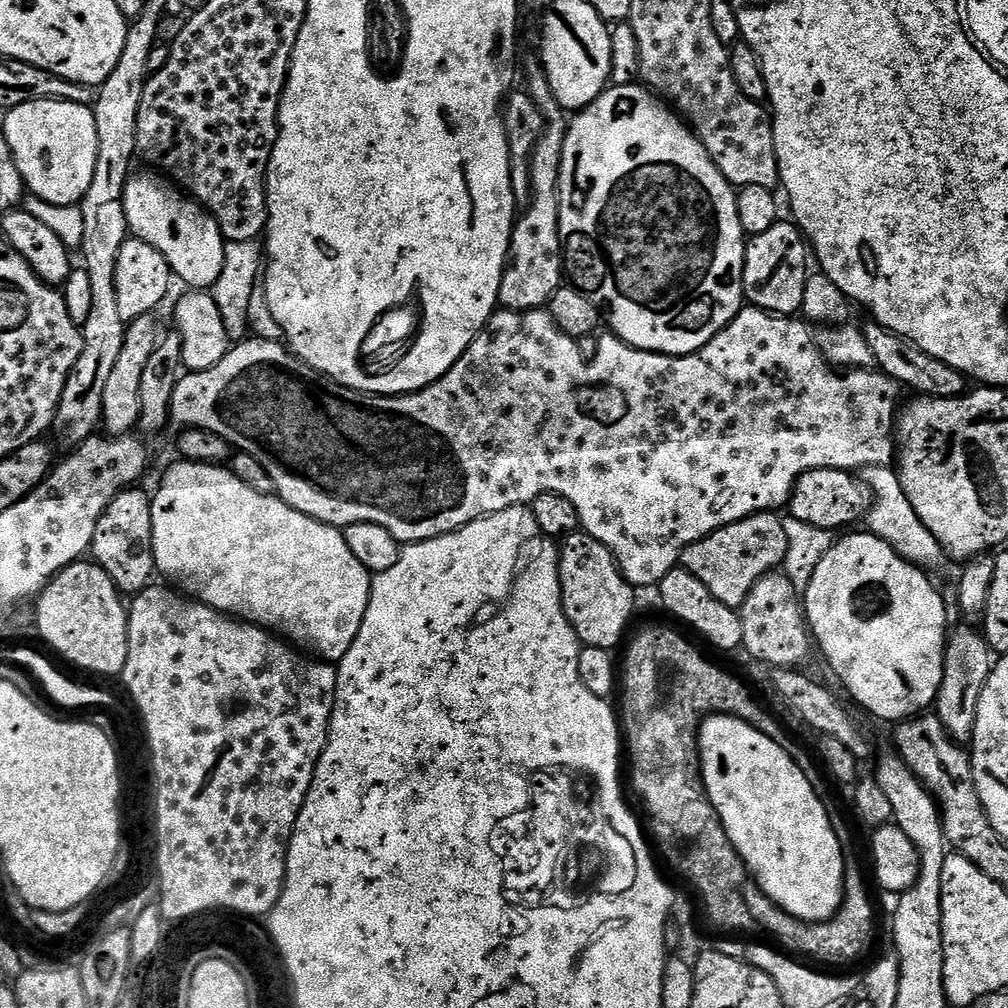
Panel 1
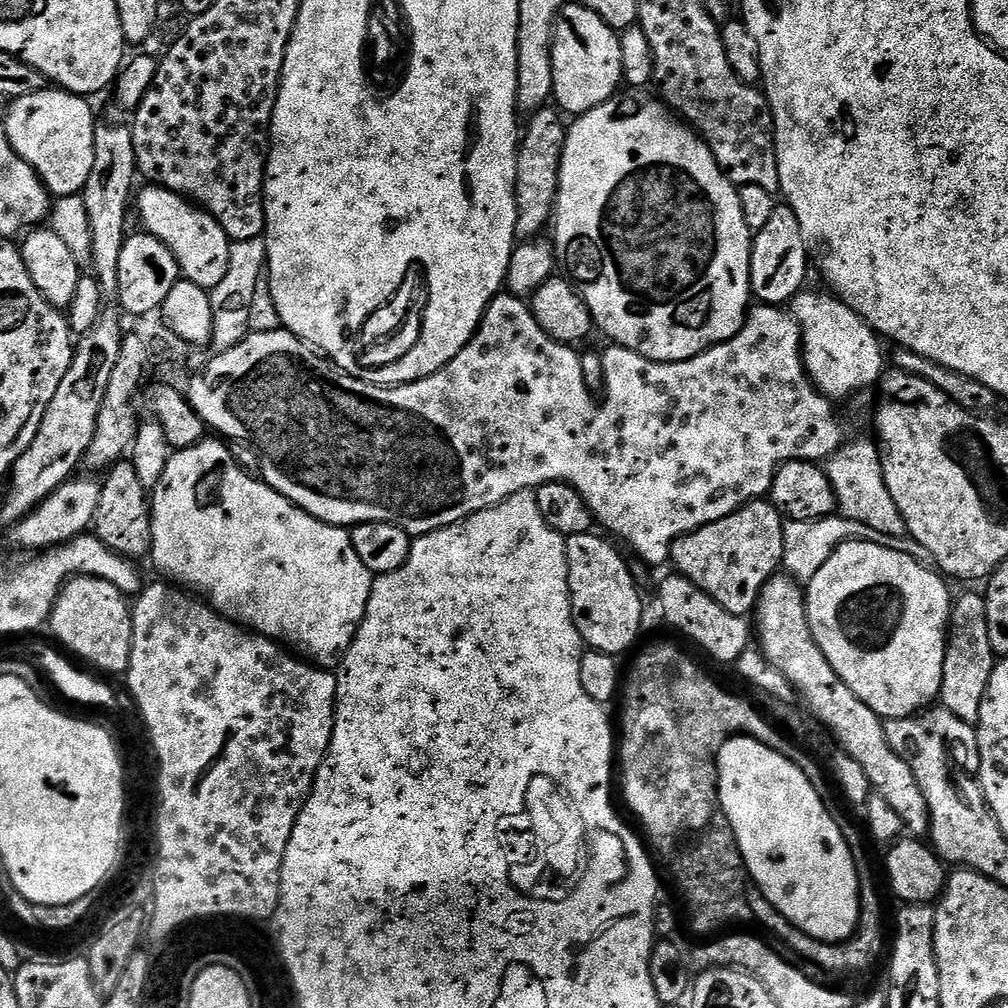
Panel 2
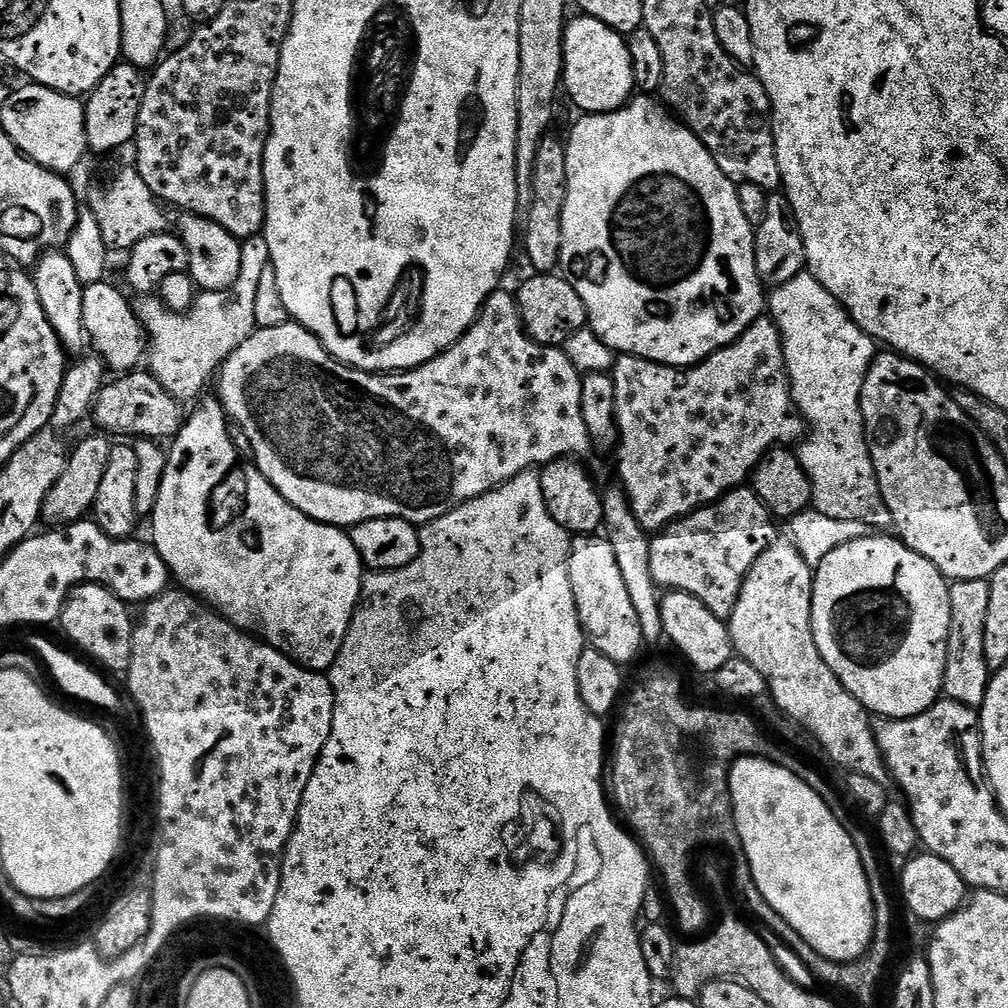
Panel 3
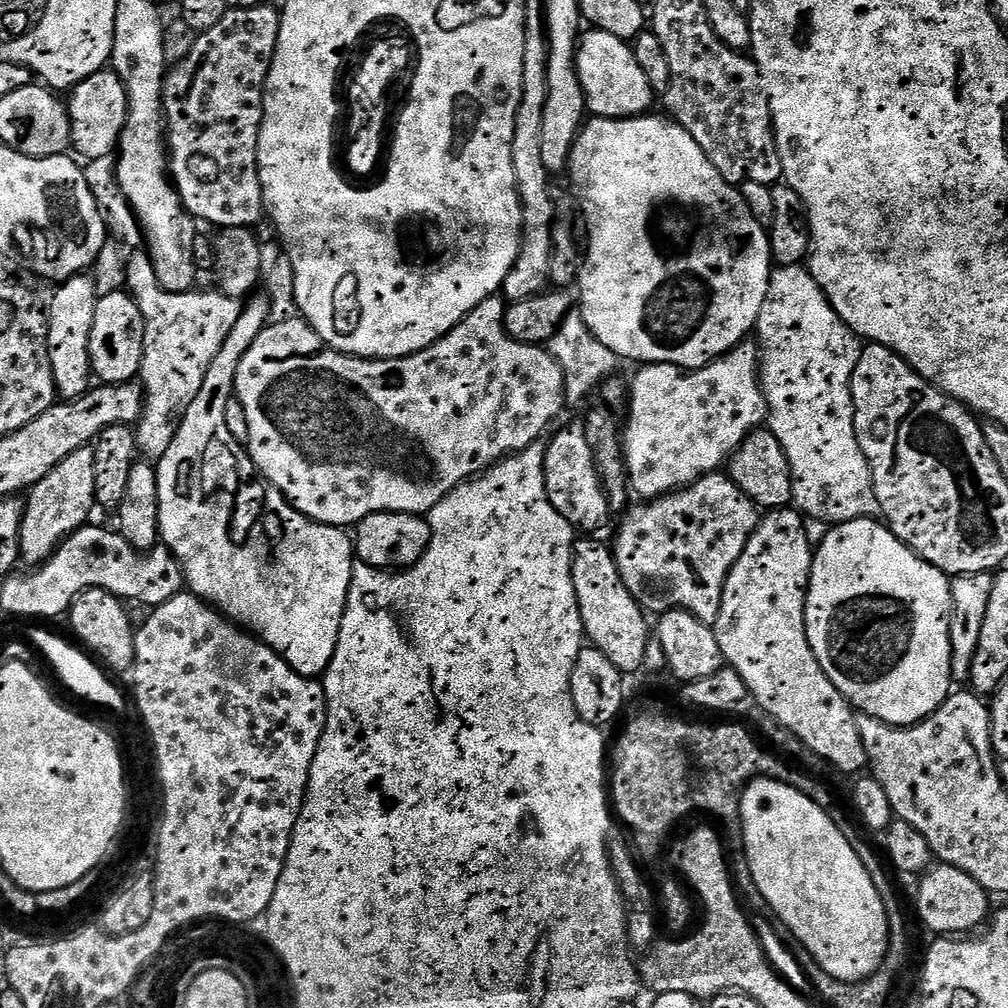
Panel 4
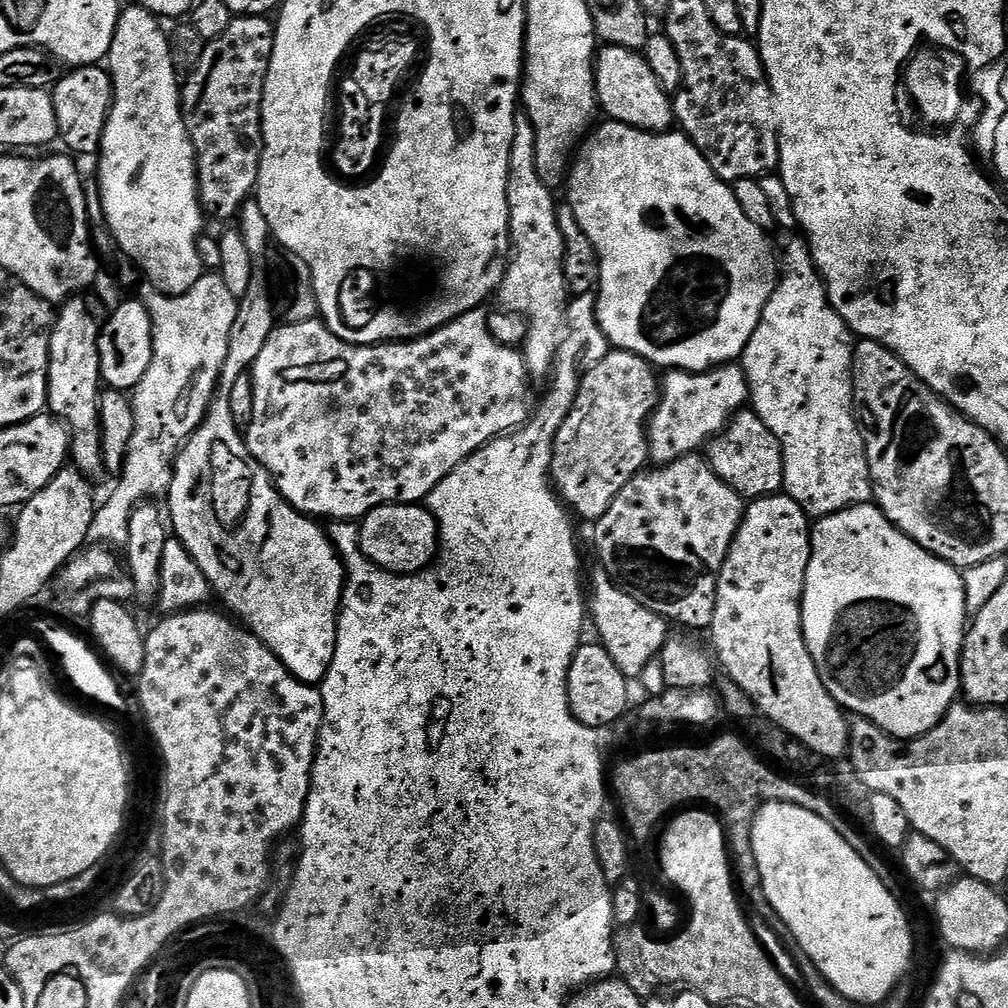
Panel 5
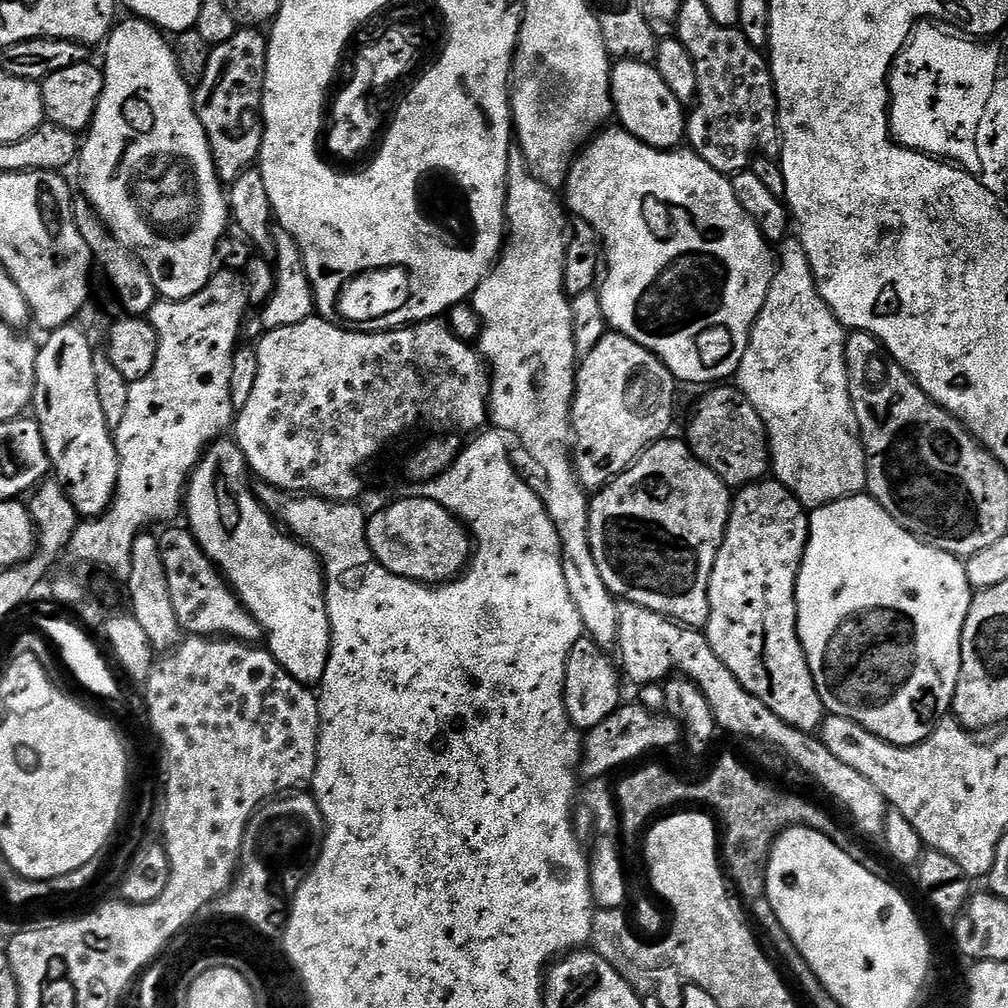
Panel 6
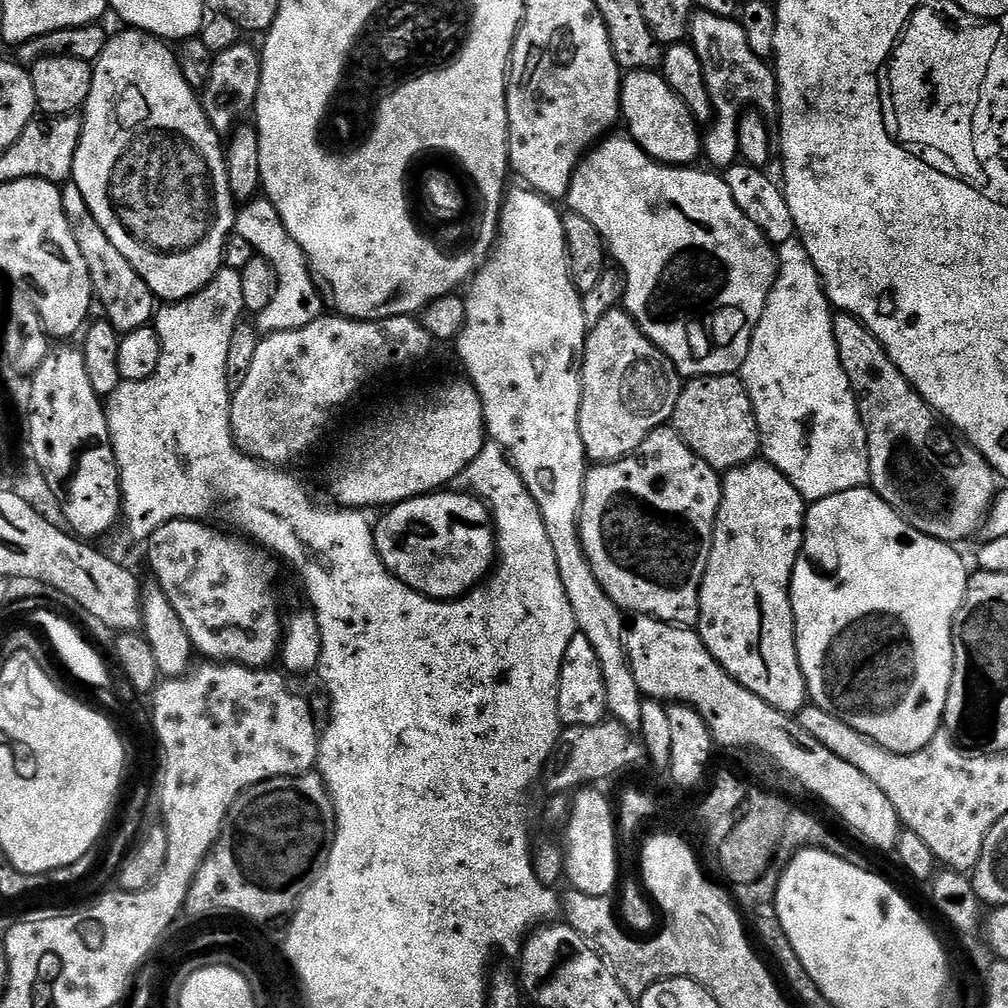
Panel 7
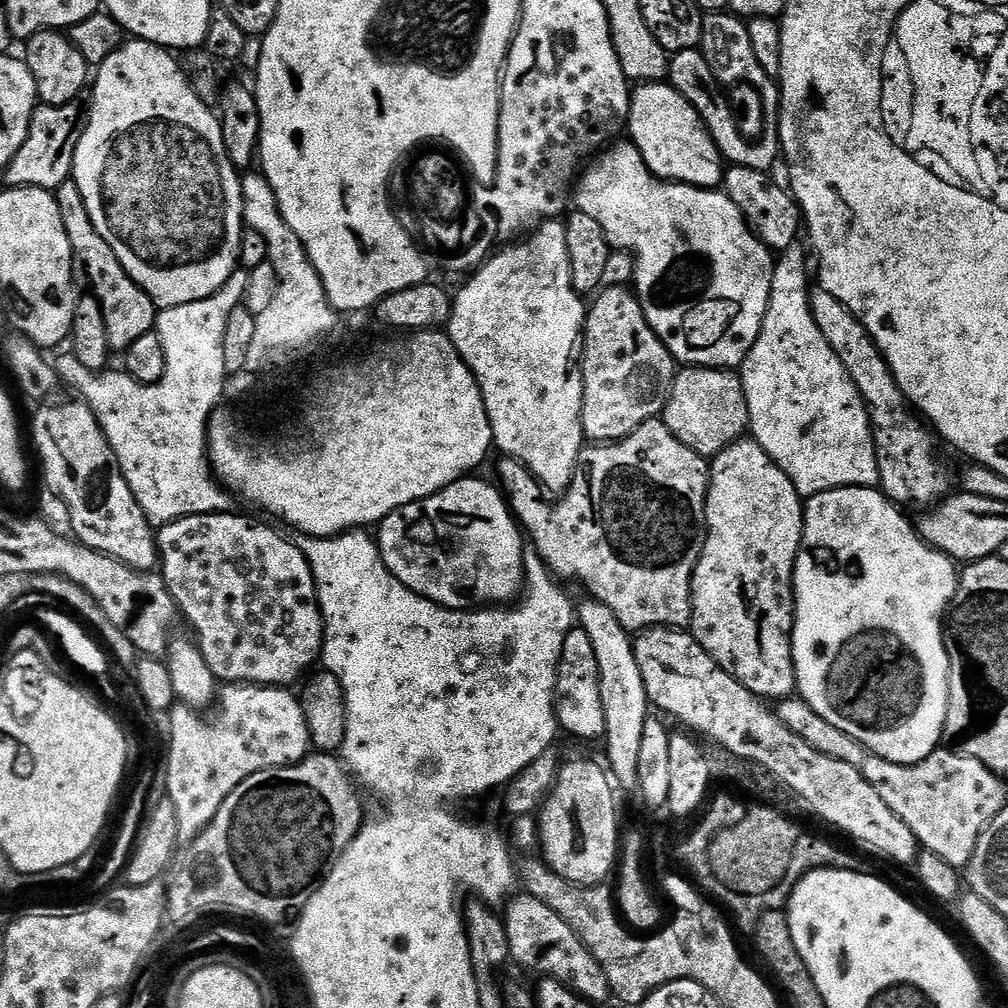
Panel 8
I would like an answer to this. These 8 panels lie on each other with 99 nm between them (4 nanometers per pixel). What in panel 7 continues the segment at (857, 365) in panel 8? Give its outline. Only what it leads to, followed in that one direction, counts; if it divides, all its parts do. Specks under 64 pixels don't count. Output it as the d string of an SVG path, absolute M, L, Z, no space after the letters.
M840 314L833 319L832 325L836 335L836 345L840 347L842 370L846 370L846 378L850 378L850 386L856 392L856 405L866 430L866 438L868 439L868 478L872 491L878 493L894 511L899 512L907 524L912 524L914 530L918 530L930 538L956 546L959 545L959 540L968 540L975 532L977 535L984 527L984 522L988 518L988 509L992 507L998 491L998 485L996 485L998 477L986 462L984 455L936 415L936 411L914 390L914 386L910 386L910 382L900 373L898 366L894 366L892 359L888 357L886 350L878 342L878 338L874 338L874 334L863 322L856 320L853 316Z

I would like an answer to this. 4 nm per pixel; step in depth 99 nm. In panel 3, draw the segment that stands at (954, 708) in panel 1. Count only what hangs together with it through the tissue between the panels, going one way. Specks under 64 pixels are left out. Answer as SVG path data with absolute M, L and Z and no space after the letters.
M958 580L949 587L950 630L944 671L943 695L947 699L979 710L986 698L990 669L986 662L986 609L990 606L987 580Z

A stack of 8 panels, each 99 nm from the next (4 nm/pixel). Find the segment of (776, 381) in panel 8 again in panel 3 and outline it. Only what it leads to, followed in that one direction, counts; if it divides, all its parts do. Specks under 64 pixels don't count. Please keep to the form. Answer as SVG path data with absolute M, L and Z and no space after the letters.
M807 270L790 278L790 282L771 289L766 308L771 319L775 320L782 338L784 365L792 387L795 411L804 419L808 431L806 439L799 445L798 455L800 465L806 470L812 484L811 507L829 518L862 522L875 530L891 529L892 515L880 493L880 483L876 477L874 462L870 458L868 440L864 436L860 409L862 382L866 382L866 374L878 354L877 341L865 334L848 317L847 310L840 306L834 294L830 294L830 290L826 290L826 286L822 286L822 282L818 282L818 278L814 278Z

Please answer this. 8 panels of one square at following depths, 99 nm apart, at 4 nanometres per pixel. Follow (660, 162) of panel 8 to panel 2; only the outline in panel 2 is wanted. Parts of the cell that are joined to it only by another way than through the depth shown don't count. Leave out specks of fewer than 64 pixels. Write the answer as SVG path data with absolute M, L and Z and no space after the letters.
M579 2L565 3L556 20L556 33L552 39L554 62L555 103L573 117L583 116L599 104L605 104L621 87L622 50L617 29L606 26L598 14L586 10Z

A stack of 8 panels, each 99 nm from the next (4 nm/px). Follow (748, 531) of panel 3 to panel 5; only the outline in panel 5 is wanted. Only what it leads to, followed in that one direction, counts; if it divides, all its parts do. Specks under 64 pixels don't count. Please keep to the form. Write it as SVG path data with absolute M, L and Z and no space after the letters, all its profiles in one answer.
M699 455L683 456L669 464L649 467L630 478L630 482L618 490L614 502L610 502L610 510L595 521L599 567L619 588L624 588L630 598L642 602L642 606L654 610L654 614L663 616L673 625L711 629L722 562L726 562L726 554L740 529L745 507L744 497L722 482L707 459Z

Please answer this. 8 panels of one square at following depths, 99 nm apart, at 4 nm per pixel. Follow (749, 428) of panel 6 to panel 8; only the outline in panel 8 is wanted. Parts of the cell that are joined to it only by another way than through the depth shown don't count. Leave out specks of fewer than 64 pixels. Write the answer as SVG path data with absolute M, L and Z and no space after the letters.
M681 367L676 373L676 379L672 381L672 389L668 391L668 401L662 419L670 434L674 434L674 438L678 438L682 446L690 446L690 450L705 458L717 456L722 449L741 439L749 431L746 394L742 390L739 375L735 371L719 368Z

